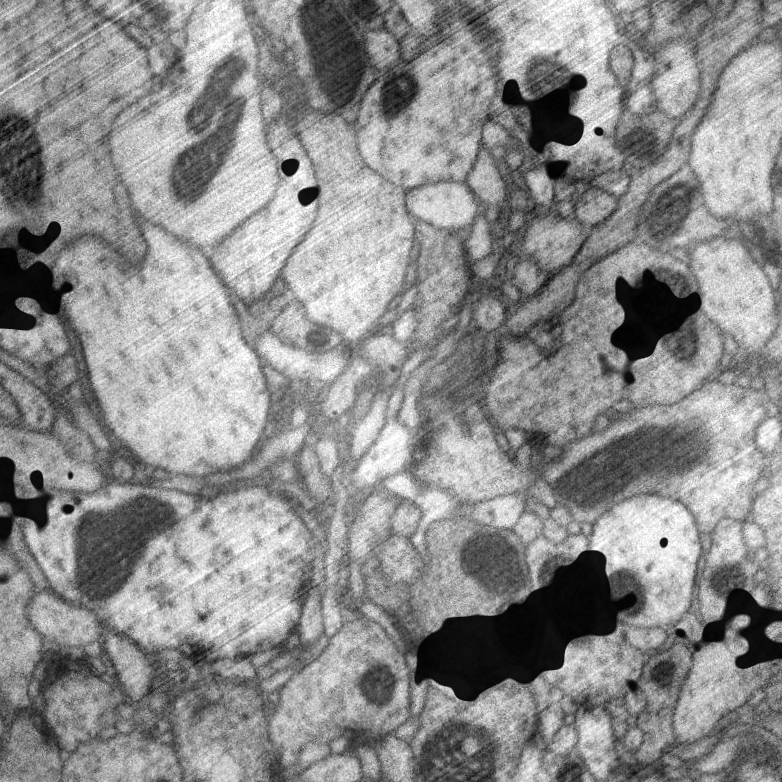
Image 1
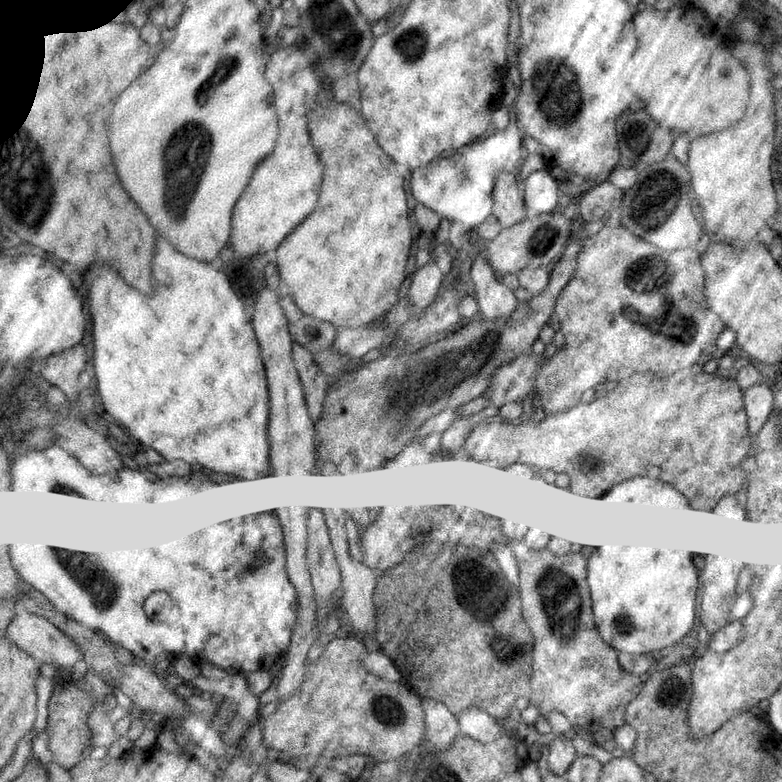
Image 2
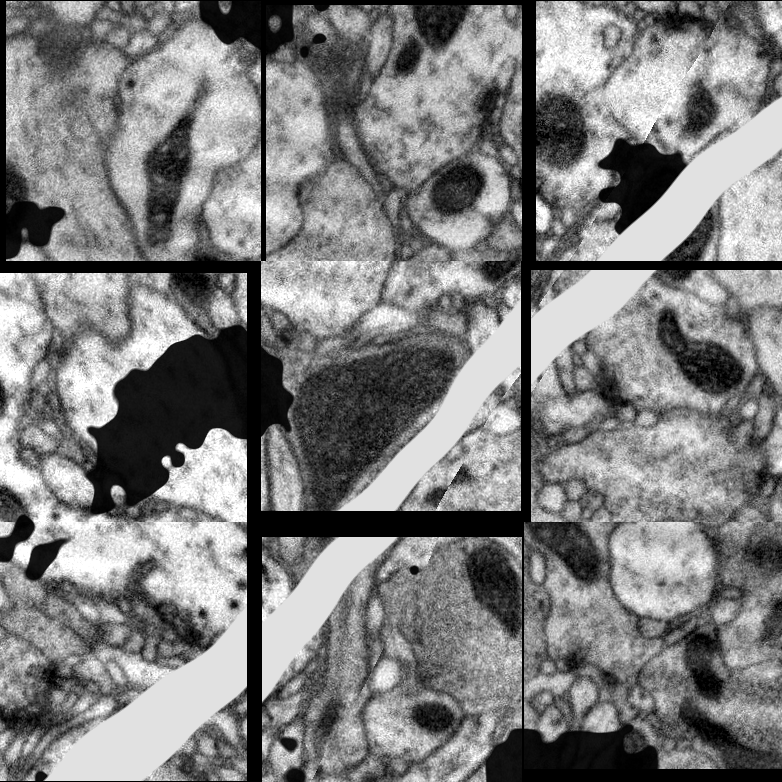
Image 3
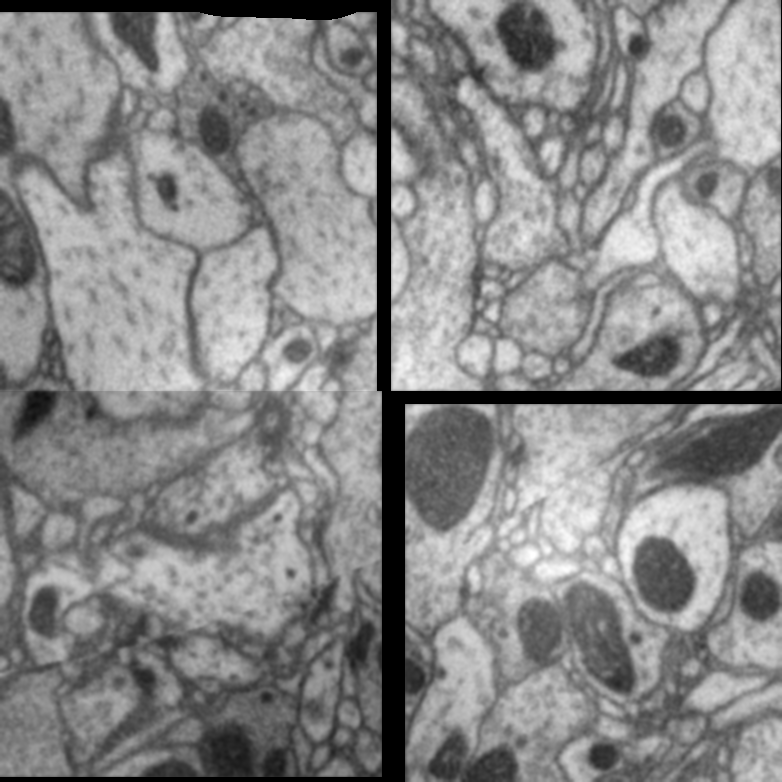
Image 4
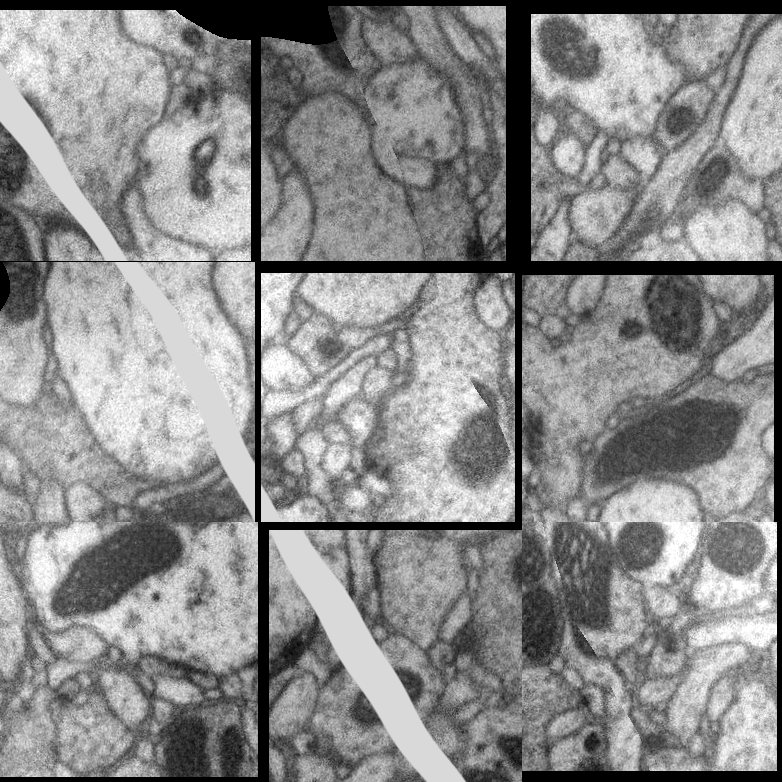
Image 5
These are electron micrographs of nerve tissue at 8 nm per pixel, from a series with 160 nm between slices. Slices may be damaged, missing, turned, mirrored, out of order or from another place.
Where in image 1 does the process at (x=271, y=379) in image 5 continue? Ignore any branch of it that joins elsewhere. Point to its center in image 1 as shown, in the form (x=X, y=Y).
(x=313, y=368)

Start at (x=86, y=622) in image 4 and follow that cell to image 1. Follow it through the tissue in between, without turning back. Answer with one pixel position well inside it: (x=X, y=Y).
(x=67, y=625)

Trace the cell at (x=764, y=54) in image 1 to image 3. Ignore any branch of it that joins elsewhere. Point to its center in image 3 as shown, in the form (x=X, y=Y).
(x=763, y=242)

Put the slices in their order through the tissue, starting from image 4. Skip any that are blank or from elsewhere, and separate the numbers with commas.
4, 5, 1, 2, 3

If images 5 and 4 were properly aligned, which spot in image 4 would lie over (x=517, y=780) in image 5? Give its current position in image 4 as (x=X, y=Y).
(x=507, y=768)

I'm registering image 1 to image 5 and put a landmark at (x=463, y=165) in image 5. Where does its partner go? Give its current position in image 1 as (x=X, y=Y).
(x=467, y=186)

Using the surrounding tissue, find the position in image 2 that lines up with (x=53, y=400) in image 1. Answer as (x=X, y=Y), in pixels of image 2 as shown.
(x=53, y=381)

